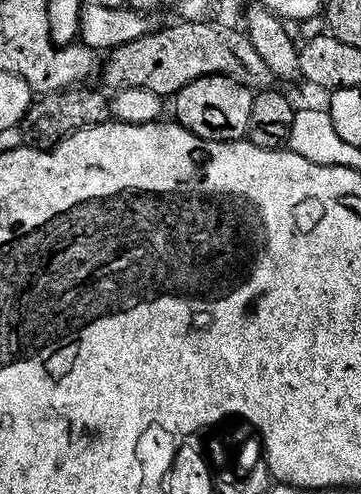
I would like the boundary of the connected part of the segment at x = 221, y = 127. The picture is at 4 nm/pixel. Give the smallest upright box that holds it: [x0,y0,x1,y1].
[173,75,255,143]

